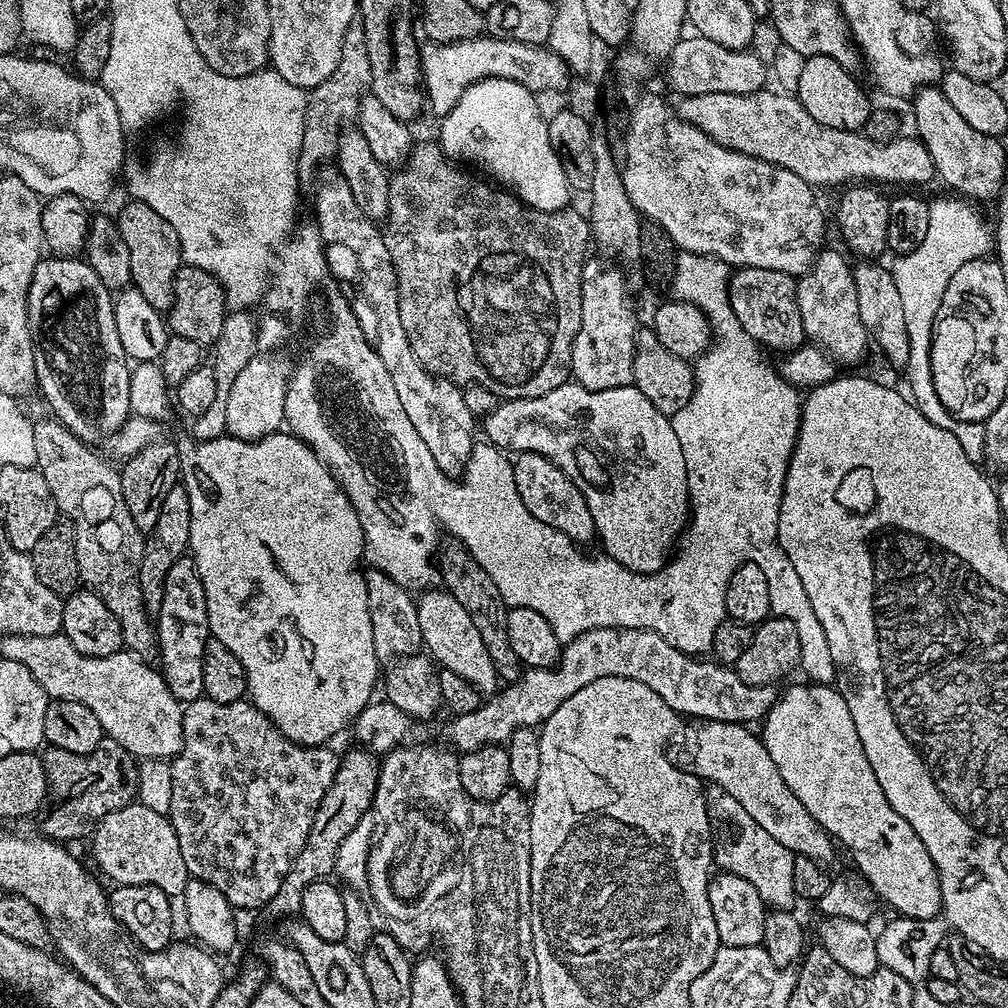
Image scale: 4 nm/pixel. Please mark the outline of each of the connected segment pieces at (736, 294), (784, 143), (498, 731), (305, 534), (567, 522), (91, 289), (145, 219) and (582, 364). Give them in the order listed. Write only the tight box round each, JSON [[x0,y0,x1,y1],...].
[[728,266,805,354],[674,90,936,186],[448,628,778,754],[180,430,378,748],[510,452,596,546],[28,255,133,446],[114,199,182,313],[571,258,636,390]]

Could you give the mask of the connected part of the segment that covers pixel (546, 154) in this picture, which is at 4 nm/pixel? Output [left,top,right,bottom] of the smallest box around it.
[438,80,574,212]

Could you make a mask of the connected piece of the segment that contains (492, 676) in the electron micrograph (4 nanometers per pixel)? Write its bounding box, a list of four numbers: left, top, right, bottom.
[415,590,498,694]

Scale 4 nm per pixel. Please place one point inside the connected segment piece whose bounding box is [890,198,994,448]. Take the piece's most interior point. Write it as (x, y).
(956, 236)

